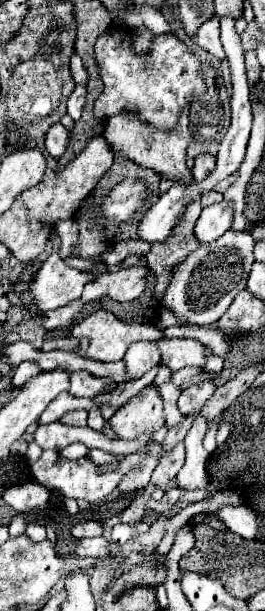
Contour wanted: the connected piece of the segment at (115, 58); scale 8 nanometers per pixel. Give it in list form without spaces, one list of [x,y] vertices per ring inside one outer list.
[[[111,26],[95,44],[95,56],[105,82],[103,94],[95,102],[95,118],[105,120],[119,110],[139,112],[141,120],[157,128],[173,128],[181,110],[205,92],[201,62],[173,34],[161,34],[151,44],[151,54],[139,56],[131,44],[127,28]]]

